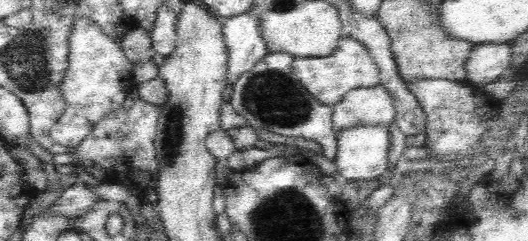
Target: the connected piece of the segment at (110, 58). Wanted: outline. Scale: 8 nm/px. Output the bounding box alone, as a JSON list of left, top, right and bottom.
[49,19,135,148]

